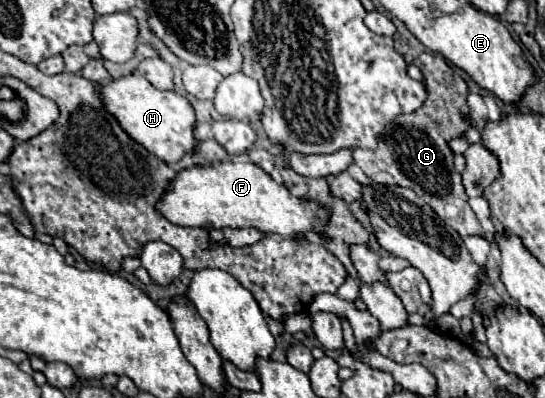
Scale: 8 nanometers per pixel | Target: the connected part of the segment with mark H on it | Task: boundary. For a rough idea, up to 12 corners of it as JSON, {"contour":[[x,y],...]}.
{"contour":[[139,74],[103,84],[121,128],[157,158],[193,154],[187,98]]}

